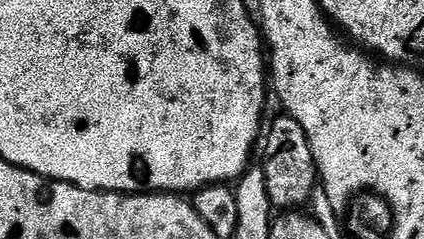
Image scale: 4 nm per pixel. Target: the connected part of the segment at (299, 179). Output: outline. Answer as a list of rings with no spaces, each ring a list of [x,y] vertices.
[[[284,113],[278,115],[278,119],[270,127],[268,124],[267,134],[263,139],[263,147],[265,143],[263,166],[265,168],[265,180],[267,181],[267,193],[274,208],[301,209],[304,208],[304,203],[312,197],[313,190],[318,190],[319,176],[317,173],[317,162],[311,153],[311,145],[307,141],[307,133],[303,133],[303,125],[299,125],[299,121],[295,121],[290,115]]]

